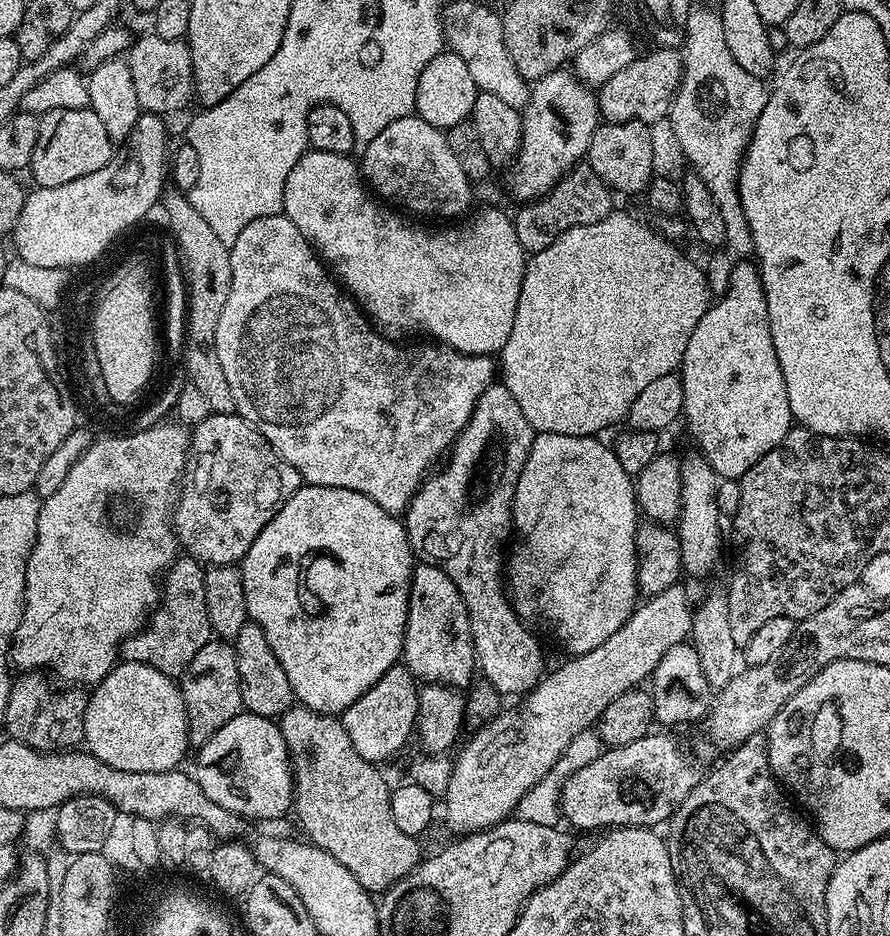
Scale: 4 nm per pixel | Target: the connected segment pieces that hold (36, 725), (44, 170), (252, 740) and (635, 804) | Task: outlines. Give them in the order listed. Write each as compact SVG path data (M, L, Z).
M40 670L25 671L13 679L10 698L6 702L6 718L2 721L3 727L8 727L7 735L11 739L39 752L75 749L84 739L83 718L88 696L80 690L59 692L48 685L47 679L49 677Z
M92 108L78 110L50 110L39 117L38 142L34 142L34 154L30 165L30 173L35 183L42 188L63 186L66 182L74 182L74 178L86 178L86 174L94 174L94 170L102 170L112 161L114 141L106 134L106 126L102 126L98 114Z
M241 710L195 753L194 775L202 794L218 806L252 820L276 820L292 808L292 765L279 723Z
M649 734L638 738L638 742L608 748L601 751L600 756L594 758L594 762L590 762L590 766L582 766L582 770L578 770L560 787L561 817L565 821L569 820L576 828L600 828L596 830L660 826L656 824L663 825L671 821L676 808L700 781L702 769L696 765L695 758L674 737L656 735Z

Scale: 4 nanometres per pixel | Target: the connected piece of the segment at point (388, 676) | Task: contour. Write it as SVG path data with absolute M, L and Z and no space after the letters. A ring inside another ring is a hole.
M398 662L362 698L353 702L342 713L344 729L350 734L350 742L362 758L366 758L372 764L383 765L383 760L391 758L395 752L404 748L408 739L413 739L416 727L416 715L418 714L418 681L412 671Z

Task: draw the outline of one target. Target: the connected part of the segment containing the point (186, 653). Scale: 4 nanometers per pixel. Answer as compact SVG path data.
M184 554L172 563L171 568L162 577L162 595L159 604L156 605L150 619L139 632L128 637L122 645L122 656L125 661L145 663L160 670L162 674L173 678L183 676L190 666L194 654L206 646L206 642L213 639L214 633L210 614L206 614L206 582L204 581L205 565L195 560L193 556Z

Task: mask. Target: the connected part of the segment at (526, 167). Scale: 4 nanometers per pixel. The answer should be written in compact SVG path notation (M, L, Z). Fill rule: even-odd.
M557 70L546 74L541 80L531 81L528 102L522 109L524 125L520 148L503 173L504 184L508 187L509 194L514 199L520 200L516 202L537 200L539 196L544 196L564 177L565 172L572 171L587 157L590 138L598 127L599 115L600 107L596 101L596 92L589 85L576 79L571 71Z

